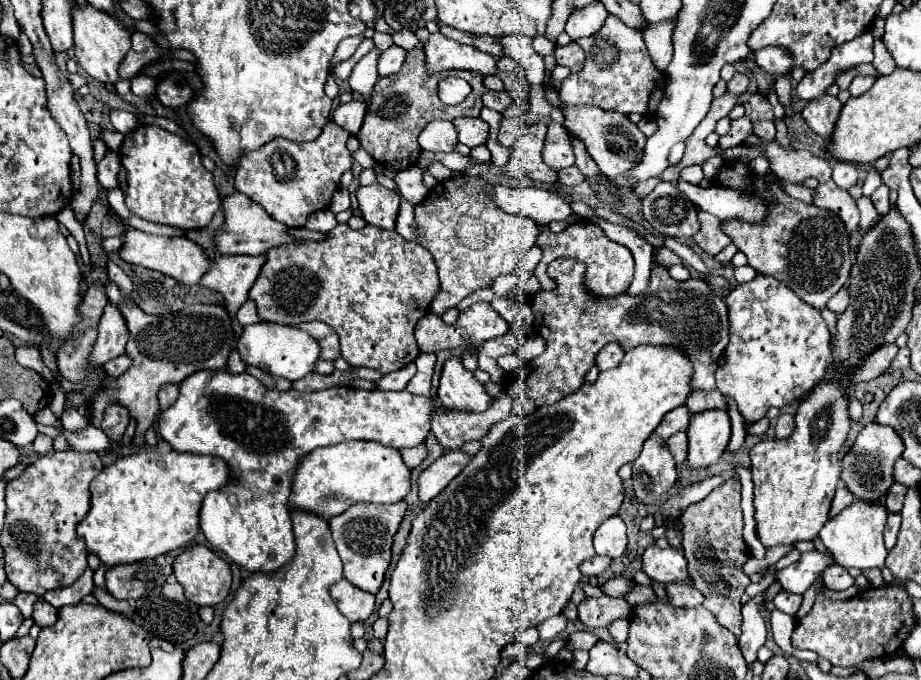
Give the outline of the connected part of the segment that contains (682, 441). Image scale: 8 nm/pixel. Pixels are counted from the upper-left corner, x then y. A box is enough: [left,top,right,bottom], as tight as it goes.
[666,431,688,465]

